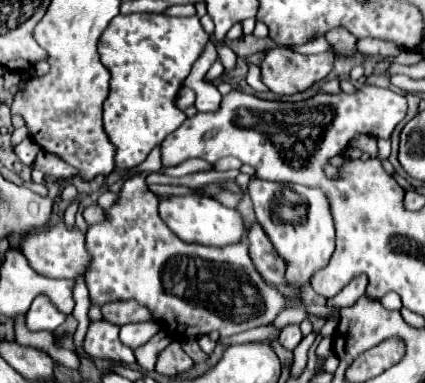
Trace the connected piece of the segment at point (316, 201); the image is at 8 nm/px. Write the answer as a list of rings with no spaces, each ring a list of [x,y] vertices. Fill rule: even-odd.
[[[251,180],[249,194],[255,204],[257,222],[267,232],[267,236],[273,242],[279,256],[285,258],[289,264],[287,266],[287,280],[295,288],[303,288],[309,282],[311,274],[329,262],[329,258],[335,250],[335,228],[333,228],[329,198],[325,198],[325,192],[321,192],[319,188],[303,188],[301,184],[281,184],[279,188],[275,188],[275,182],[265,182],[265,180]],[[283,188],[289,188],[307,200],[307,214],[303,220],[299,220],[299,222],[275,222],[273,220],[271,202],[273,202],[273,196],[279,194]]]

